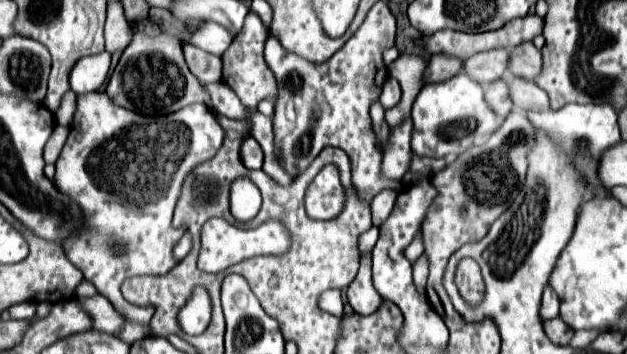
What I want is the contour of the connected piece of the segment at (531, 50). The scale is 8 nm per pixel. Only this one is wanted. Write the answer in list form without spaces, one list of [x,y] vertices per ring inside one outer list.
[[[525,42],[521,46],[517,46],[511,52],[511,60],[509,60],[509,72],[525,78],[525,80],[535,80],[535,76],[541,72],[543,66],[543,58],[541,58],[541,50],[537,50],[533,46],[533,42]]]

